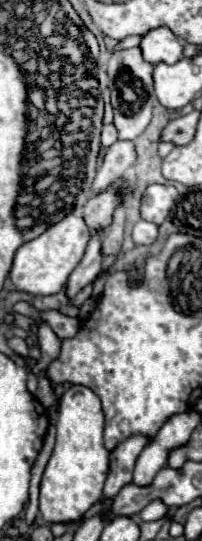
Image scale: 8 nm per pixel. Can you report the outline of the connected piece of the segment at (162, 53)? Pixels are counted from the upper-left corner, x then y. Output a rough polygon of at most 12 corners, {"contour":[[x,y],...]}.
{"contour":[[168,27],[148,31],[140,41],[150,63],[176,63],[182,41]]}

